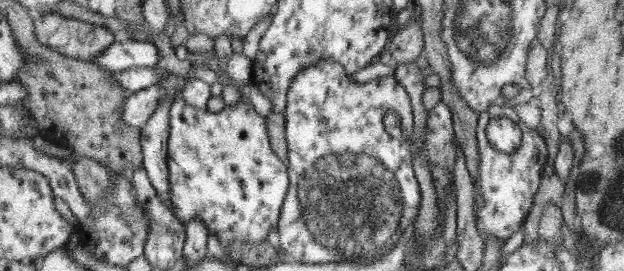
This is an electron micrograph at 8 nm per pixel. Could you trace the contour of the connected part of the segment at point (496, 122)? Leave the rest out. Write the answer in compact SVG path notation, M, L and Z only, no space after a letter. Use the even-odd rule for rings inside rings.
M497 117L487 125L486 139L495 151L513 153L521 143L522 132L511 119Z

